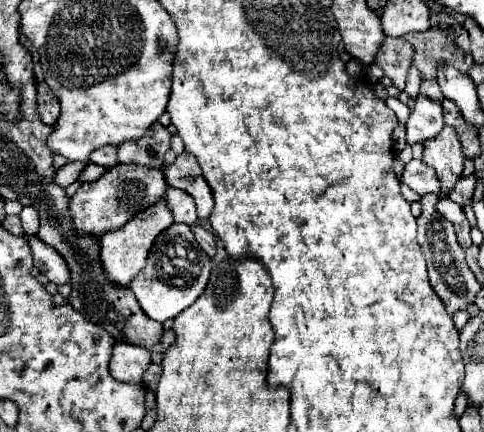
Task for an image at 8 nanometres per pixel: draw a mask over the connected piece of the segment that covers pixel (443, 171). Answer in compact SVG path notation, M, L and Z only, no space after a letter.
M444 126L442 132L434 140L422 142L424 152L422 160L432 166L442 180L442 196L448 196L450 188L456 184L456 180L462 176L462 166L464 166L464 152L460 148L458 136L454 128Z

